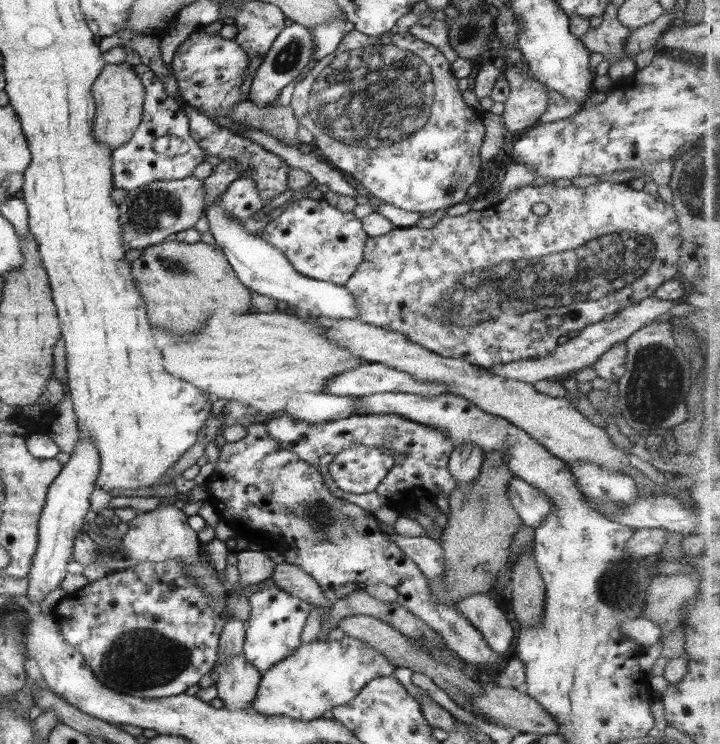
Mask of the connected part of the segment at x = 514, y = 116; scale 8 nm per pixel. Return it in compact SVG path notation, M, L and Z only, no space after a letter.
M501 64L503 75L508 79L510 94L504 104L501 122L511 140L536 127L542 113L548 109L548 92L540 82L520 72L511 64Z

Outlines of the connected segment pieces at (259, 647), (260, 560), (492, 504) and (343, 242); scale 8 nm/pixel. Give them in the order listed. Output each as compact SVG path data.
M278 585L258 589L246 599L246 602L251 610L250 617L245 620L243 654L260 674L264 674L271 666L294 654L296 648L302 644L300 636L304 624L315 606L291 596Z
M242 550L236 552L240 579L237 584L240 588L260 584L271 578L274 573L274 562L270 555L263 550Z
M502 450L490 452L484 457L480 475L468 485L457 487L450 493L450 518L447 519L446 527L441 535L441 547L444 552L444 571L436 581L430 581L430 590L434 599L442 605L453 606L454 603L477 593L488 593L495 584L496 574L502 566L506 566L510 560L511 541L513 535L520 530L523 522L518 517L516 510L510 505L507 496L507 485L514 476L505 466Z
M300 198L286 206L277 219L269 222L260 233L274 248L282 251L294 270L326 282L344 286L364 258L364 245L368 235L362 219L354 213L343 212L331 206L326 198Z

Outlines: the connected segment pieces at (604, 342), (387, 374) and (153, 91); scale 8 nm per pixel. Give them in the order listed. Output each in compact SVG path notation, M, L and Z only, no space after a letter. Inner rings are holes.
M654 296L632 303L626 306L621 311L618 311L612 320L601 320L594 324L588 325L586 328L579 331L578 335L569 339L564 344L559 344L555 351L550 352L544 358L536 358L536 360L522 360L504 364L498 364L488 369L490 373L494 373L500 377L509 379L521 380L530 384L537 380L558 380L562 381L564 378L573 375L576 371L590 367L610 346L625 340L632 336L637 330L644 328L644 326L654 322L660 314L670 312L670 309L676 304L680 304L683 300L662 300Z
M362 363L342 371L326 381L323 392L334 396L364 396L372 393L409 392L430 397L448 393L446 386L436 382L414 380L408 373L398 372L380 363Z
M138 64L133 67L134 72L140 76L145 88L143 104L143 118L135 134L124 146L118 146L111 151L112 182L114 188L132 191L152 181L178 180L192 176L194 168L205 160L204 150L190 135L189 119L185 110L174 98L168 96L164 82L158 78L148 66ZM160 136L178 136L184 144L188 144L188 152L182 156L168 158L154 150L154 142ZM178 158L178 160L176 160Z

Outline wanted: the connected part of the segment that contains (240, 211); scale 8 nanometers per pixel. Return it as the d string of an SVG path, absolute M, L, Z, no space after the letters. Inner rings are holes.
M239 176L228 188L221 193L222 208L230 218L245 221L264 206L264 202L258 194L256 180L252 176Z

